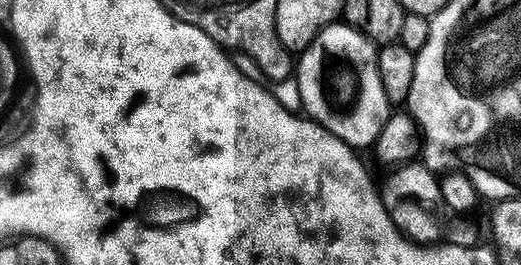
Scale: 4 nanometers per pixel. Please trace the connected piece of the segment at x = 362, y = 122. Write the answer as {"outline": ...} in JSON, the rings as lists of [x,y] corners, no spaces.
{"outline":[[[325,26],[295,62],[295,77],[304,113],[327,132],[354,148],[372,147],[391,113],[383,80],[379,80],[378,47],[354,26]]]}

